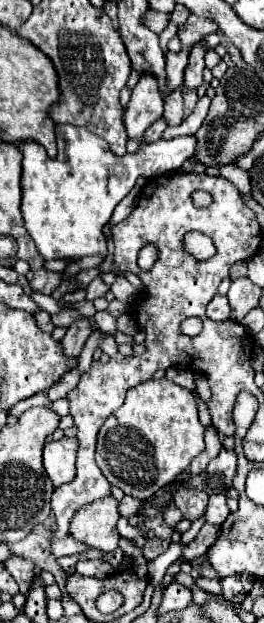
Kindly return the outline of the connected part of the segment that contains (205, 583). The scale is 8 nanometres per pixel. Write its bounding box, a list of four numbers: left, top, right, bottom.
[195,577,223,595]

